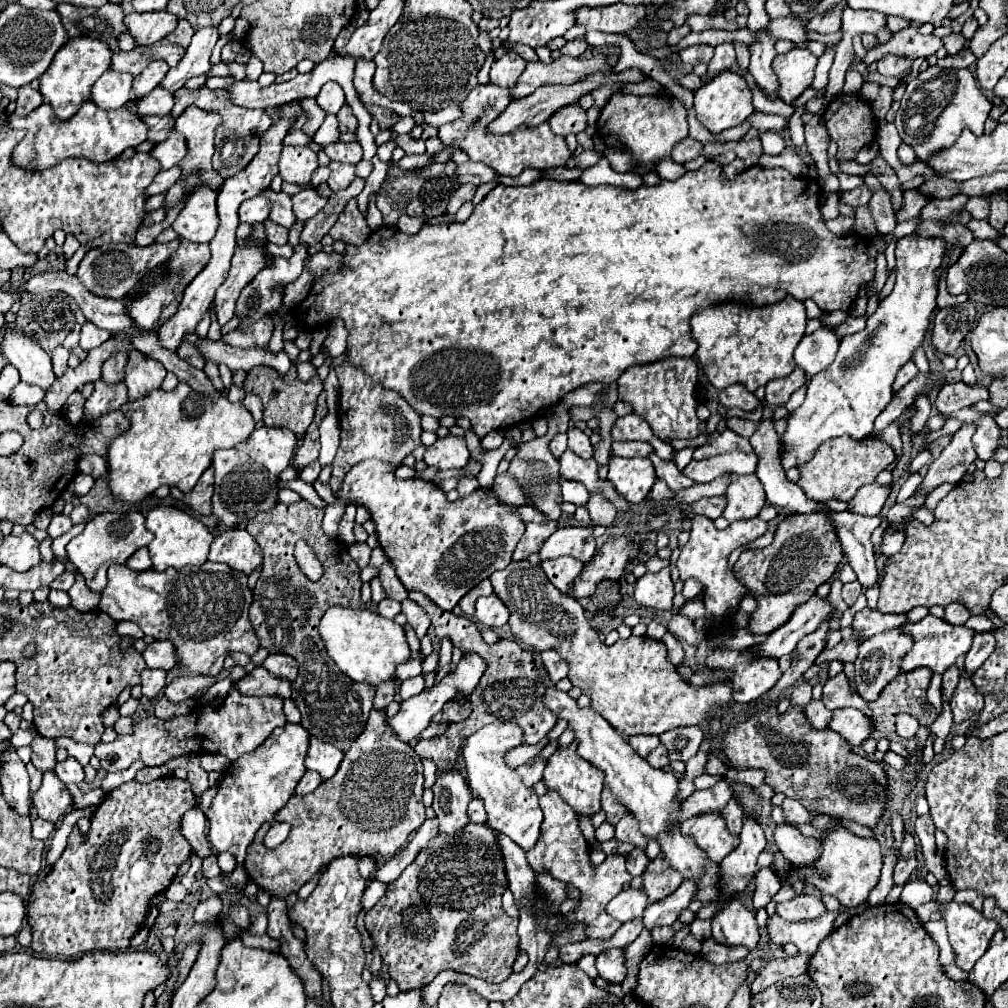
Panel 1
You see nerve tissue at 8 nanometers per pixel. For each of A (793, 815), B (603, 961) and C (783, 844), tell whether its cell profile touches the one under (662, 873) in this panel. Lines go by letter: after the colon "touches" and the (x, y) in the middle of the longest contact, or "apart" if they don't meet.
A: apart
B: apart
C: apart

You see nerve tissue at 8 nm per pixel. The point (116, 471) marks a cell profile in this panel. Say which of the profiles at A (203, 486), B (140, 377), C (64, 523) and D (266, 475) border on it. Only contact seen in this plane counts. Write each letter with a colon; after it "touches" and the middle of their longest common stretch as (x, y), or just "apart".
A: touches (195, 483)
B: touches (144, 396)
C: apart
D: touches (229, 447)

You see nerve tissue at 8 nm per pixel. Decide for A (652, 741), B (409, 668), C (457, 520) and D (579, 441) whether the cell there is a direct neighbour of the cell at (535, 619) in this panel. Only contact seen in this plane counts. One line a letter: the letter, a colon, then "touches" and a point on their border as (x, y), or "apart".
A: touches (643, 733)
B: apart
C: touches (499, 569)
D: apart

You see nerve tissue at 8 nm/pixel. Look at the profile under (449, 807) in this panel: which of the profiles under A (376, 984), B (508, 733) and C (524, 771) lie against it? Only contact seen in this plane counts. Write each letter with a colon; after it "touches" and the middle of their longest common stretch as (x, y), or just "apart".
A: apart
B: touches (469, 788)
C: apart

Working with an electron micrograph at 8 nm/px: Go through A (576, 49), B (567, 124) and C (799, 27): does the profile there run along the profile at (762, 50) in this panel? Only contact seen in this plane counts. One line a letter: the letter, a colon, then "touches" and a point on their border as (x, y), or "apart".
A: apart
B: apart
C: touches (771, 35)

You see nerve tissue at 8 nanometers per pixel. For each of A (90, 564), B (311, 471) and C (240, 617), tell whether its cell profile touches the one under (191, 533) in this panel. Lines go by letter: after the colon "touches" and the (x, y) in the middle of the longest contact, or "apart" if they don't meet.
A: touches (148, 529)
B: apart
C: touches (180, 568)

